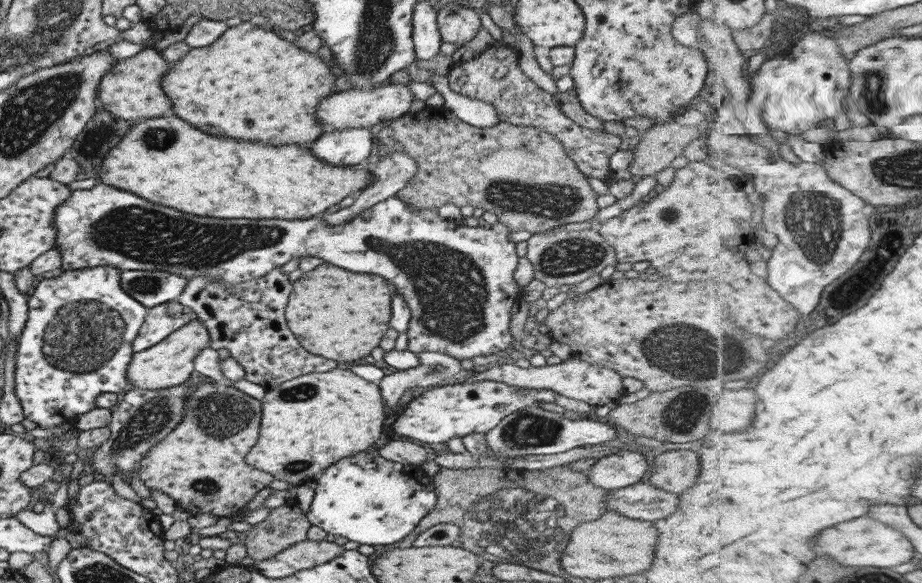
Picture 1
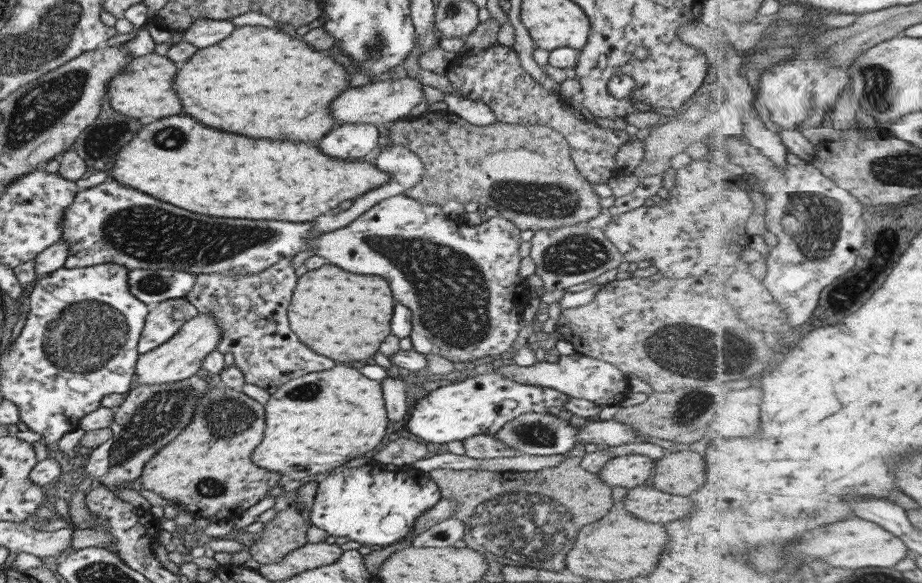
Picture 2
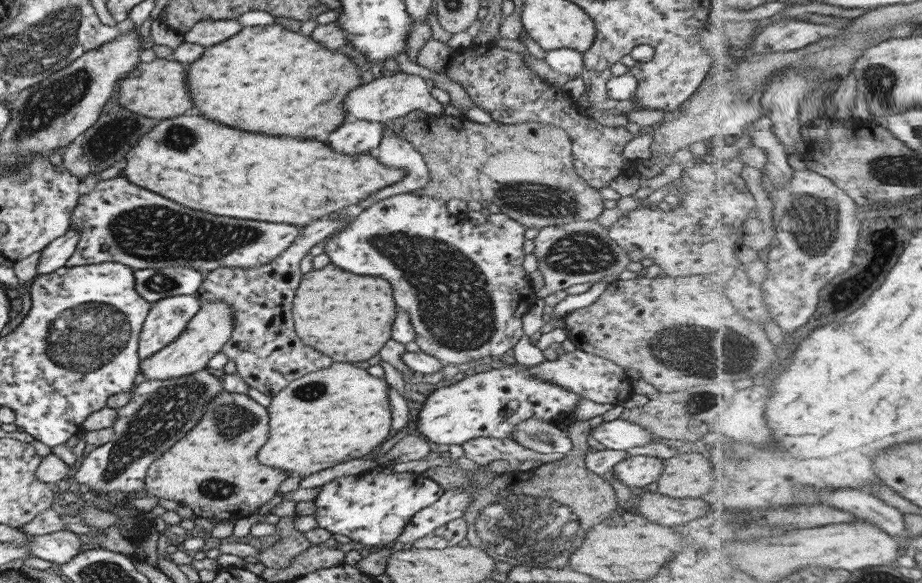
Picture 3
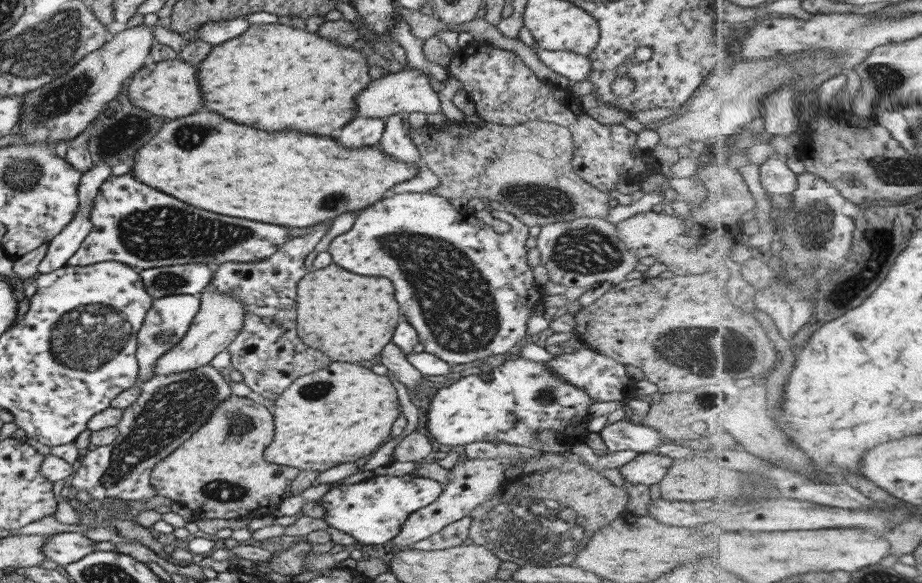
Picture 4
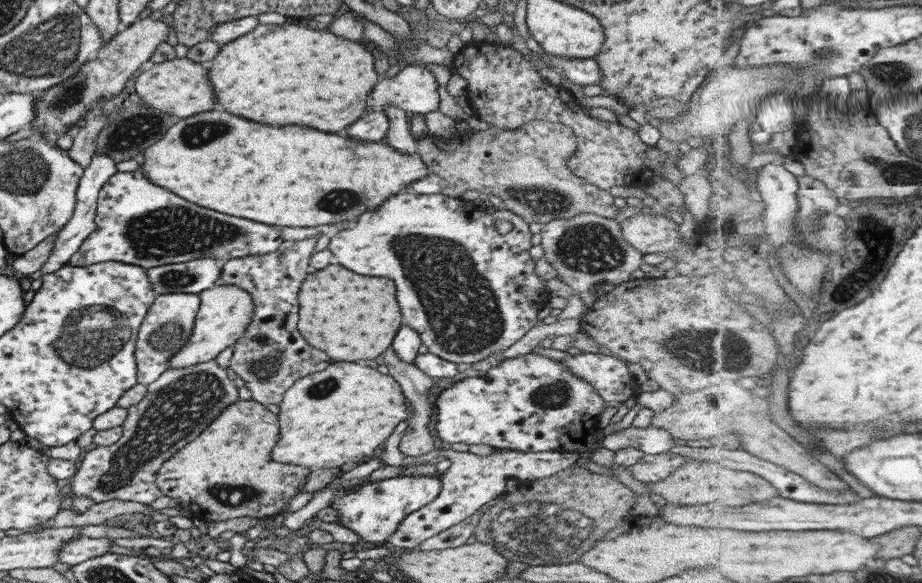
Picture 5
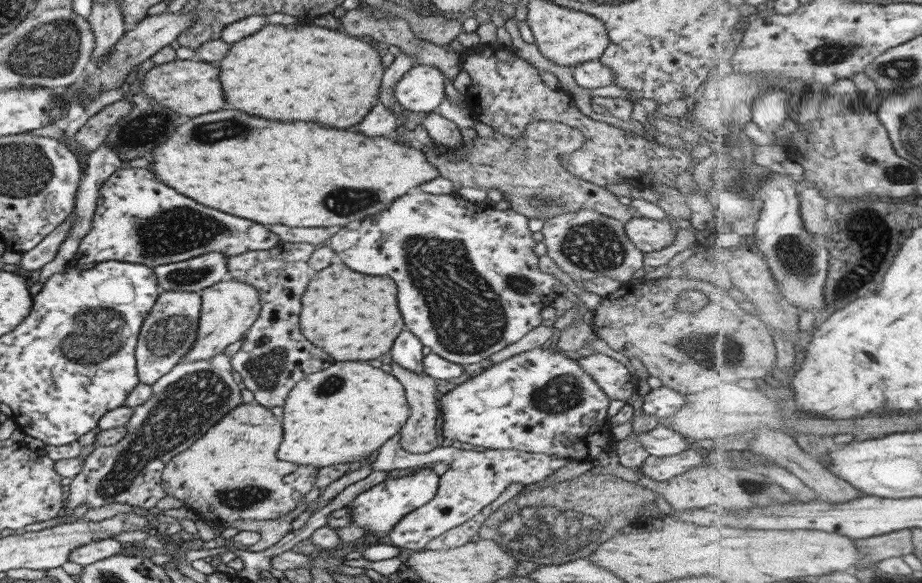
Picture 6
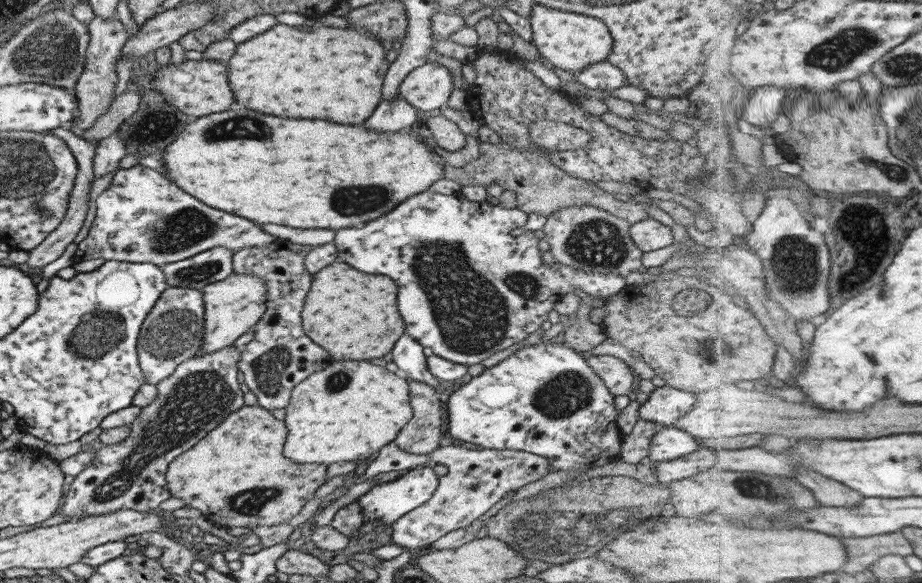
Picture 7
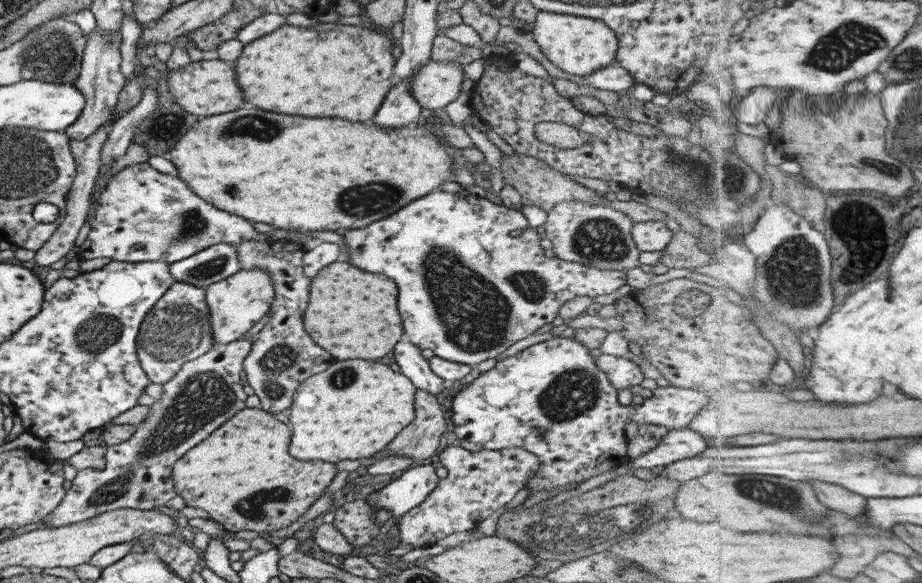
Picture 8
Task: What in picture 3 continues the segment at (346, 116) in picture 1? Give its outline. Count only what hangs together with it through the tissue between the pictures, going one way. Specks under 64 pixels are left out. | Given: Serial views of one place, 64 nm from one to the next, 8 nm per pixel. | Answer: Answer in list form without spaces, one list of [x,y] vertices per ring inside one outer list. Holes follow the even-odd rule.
[[[400,71],[400,73],[389,77],[377,76],[370,84],[367,83],[352,90],[344,98],[344,112],[346,112],[346,116],[352,116],[356,120],[380,123],[386,123],[399,116],[406,117],[406,114],[412,110],[423,110],[428,115],[442,115],[444,105],[430,95],[430,89],[424,78],[414,74]]]

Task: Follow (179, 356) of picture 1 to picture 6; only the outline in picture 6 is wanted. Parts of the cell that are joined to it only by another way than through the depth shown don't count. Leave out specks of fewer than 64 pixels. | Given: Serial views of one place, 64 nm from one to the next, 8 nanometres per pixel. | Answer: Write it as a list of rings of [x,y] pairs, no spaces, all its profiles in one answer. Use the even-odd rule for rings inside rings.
[[[230,279],[203,289],[201,292],[200,324],[192,348],[182,360],[194,362],[212,358],[231,345],[239,342],[260,316],[260,293],[250,285]]]

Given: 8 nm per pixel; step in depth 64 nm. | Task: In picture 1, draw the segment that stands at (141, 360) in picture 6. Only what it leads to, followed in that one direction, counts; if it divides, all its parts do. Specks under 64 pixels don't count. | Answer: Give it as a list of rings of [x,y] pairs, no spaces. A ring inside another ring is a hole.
[[[170,301],[148,309],[148,315],[138,336],[132,342],[133,352],[146,350],[148,347],[162,342],[172,332],[182,326],[196,321],[196,313],[178,301]]]

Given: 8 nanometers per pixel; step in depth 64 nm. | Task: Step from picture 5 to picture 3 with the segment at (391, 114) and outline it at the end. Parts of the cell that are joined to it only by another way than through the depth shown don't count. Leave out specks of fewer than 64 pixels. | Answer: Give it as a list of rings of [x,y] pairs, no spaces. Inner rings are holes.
[[[390,125],[386,127],[381,143],[375,152],[378,162],[390,168],[403,168],[405,175],[398,182],[384,187],[381,191],[375,192],[374,195],[358,202],[353,209],[354,215],[370,208],[379,200],[396,194],[416,192],[420,187],[426,186],[429,181],[429,170],[423,156],[414,150],[408,141],[402,140]]]

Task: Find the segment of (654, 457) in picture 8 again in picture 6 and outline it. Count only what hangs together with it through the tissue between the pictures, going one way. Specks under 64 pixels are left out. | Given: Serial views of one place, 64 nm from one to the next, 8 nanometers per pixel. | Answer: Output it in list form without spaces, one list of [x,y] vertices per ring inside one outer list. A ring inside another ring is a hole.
[[[662,424],[648,432],[639,434],[638,440],[649,454],[655,457],[672,456],[680,454],[686,449],[698,447],[679,432],[674,432]]]

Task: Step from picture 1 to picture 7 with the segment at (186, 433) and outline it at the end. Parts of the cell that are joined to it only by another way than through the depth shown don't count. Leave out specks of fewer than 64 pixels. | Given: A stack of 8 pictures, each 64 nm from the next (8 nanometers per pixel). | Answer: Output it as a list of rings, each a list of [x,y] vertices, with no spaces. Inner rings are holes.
[[[260,405],[241,406],[238,410],[229,414],[221,423],[218,423],[218,426],[213,428],[201,441],[198,441],[192,448],[185,450],[180,456],[177,456],[170,462],[165,475],[171,496],[180,498],[180,500],[184,500],[187,505],[196,508],[196,510],[200,510],[200,512],[210,518],[212,522],[220,522],[222,526],[230,526],[230,528],[234,528],[235,526],[236,528],[245,527],[248,525],[270,526],[290,520],[290,518],[299,513],[299,510],[308,502],[308,500],[315,497],[314,492],[316,492],[316,489],[326,482],[327,465],[316,463],[298,464],[297,462],[286,458],[283,455],[283,446],[286,442],[287,434],[288,431],[285,422],[276,419],[271,411],[262,408]]]

